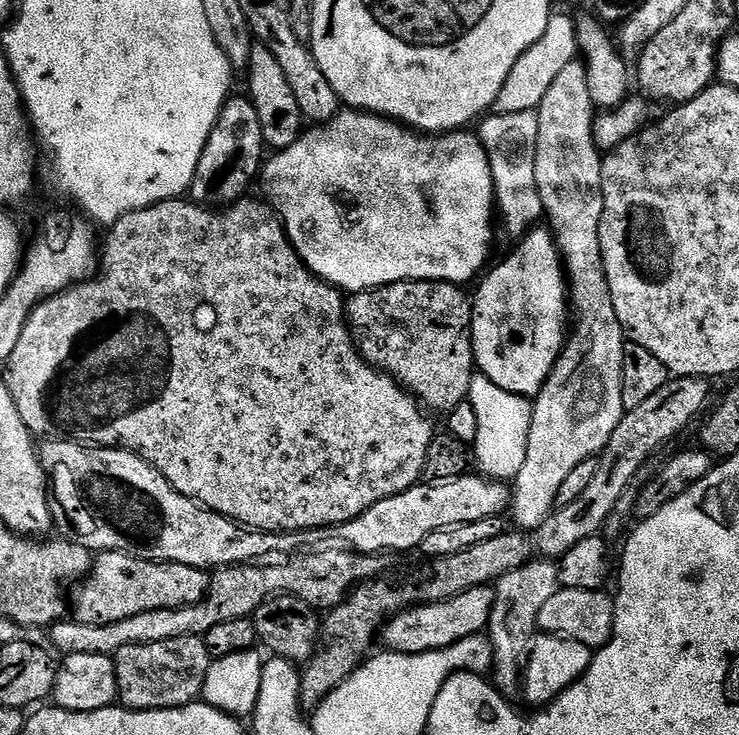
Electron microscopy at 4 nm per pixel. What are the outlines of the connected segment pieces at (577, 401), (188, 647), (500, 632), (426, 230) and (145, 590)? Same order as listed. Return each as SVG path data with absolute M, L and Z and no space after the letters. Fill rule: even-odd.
M579 59L572 60L570 66L565 66L554 77L550 90L546 90L546 98L542 98L535 113L538 118L538 150L534 154L534 182L538 182L538 198L542 198L547 227L554 233L560 250L570 297L570 316L574 323L550 378L534 397L526 462L522 462L522 470L516 475L510 505L510 516L516 519L515 527L520 530L535 530L548 521L557 507L562 482L566 482L580 463L599 457L625 414L622 406L622 354L626 333L618 322L618 314L614 314L614 298L610 298L610 282L606 282L600 241L604 156L594 138L598 109L590 98L590 82Z
M198 636L174 638L170 642L154 642L146 646L122 646L114 657L118 674L119 703L133 712L153 712L167 708L185 708L187 704L197 703L201 699L206 674L210 670L213 658L206 650L203 639Z
M533 558L528 564L496 581L494 587L496 601L486 629L488 640L492 643L490 676L495 687L512 698L522 688L522 673L538 636L538 614L542 614L542 606L546 606L546 602L554 598L560 589L560 570L547 558Z
M342 110L327 124L309 127L289 148L279 149L267 157L262 168L265 192L263 195L284 223L286 234L296 248L296 253L300 255L302 263L318 279L325 280L345 294L367 292L369 288L381 288L403 280L445 280L448 284L464 286L467 285L467 280L475 281L489 267L488 255L492 252L492 220L494 224L496 212L496 191L488 152L482 146L479 135L472 133L471 136L470 133L471 131L461 130L443 134L421 134L394 120L373 116L370 112Z
M101 552L92 561L92 571L79 581L75 589L76 597L70 600L70 612L78 622L102 626L110 622L122 622L122 618L134 618L134 614L146 614L146 610L185 608L187 604L196 604L208 595L209 579L209 573L202 568L141 560L139 555L127 552Z

